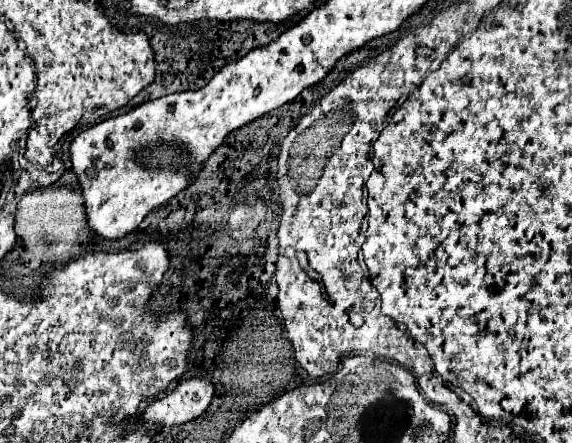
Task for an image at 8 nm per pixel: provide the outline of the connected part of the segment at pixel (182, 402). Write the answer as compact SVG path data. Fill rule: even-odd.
M189 379L179 383L173 393L149 405L141 419L145 423L181 425L203 415L213 397L215 385L209 379Z

